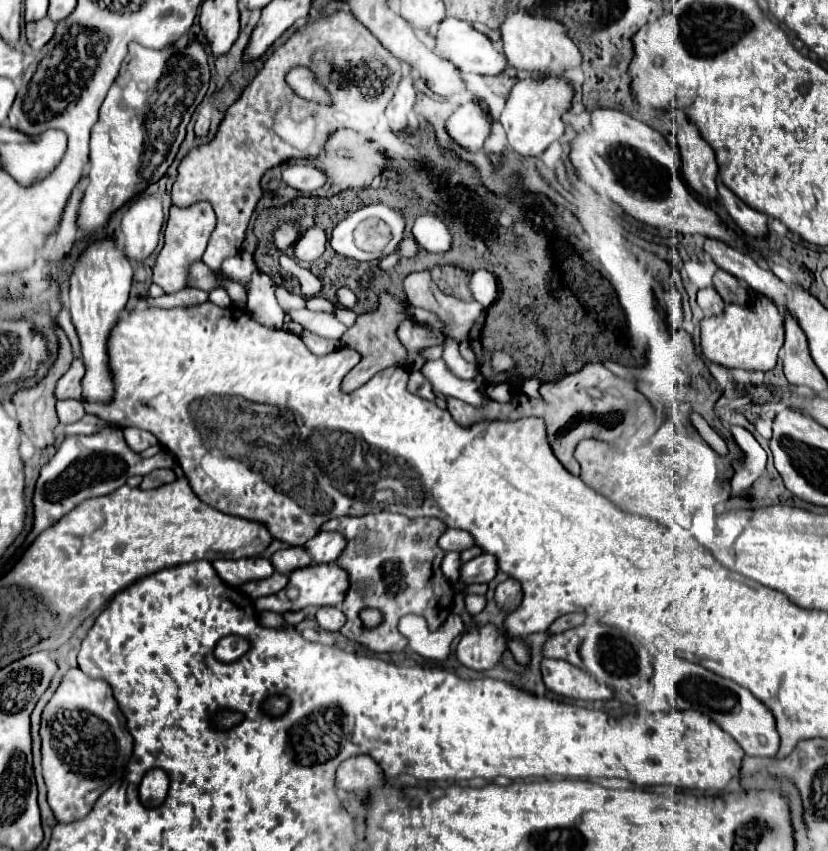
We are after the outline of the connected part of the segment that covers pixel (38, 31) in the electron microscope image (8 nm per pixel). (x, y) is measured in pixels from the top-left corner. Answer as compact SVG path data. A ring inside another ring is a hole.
M43 18L41 22L27 24L27 40L29 40L29 46L35 52L41 50L55 36L55 26L57 24L51 18Z

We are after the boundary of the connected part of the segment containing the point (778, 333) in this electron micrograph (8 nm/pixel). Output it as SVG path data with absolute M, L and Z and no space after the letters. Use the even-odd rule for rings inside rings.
M759 296L751 306L729 304L721 316L701 320L703 356L725 368L741 368L753 372L773 370L781 346L783 346L783 316L779 314L777 306L765 296Z

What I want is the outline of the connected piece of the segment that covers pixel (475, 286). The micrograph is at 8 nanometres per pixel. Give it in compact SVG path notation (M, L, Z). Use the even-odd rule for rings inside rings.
M479 268L479 270L473 272L471 292L473 292L473 298L487 308L487 306L491 306L499 300L501 284L499 284L499 280L493 272L489 272L485 268Z

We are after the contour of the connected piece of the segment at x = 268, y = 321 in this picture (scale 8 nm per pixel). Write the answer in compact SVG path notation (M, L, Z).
M255 272L251 278L251 290L247 294L251 298L251 314L253 318L257 318L257 322L265 326L283 328L285 312L277 304L273 292L275 292L275 282L267 274Z

